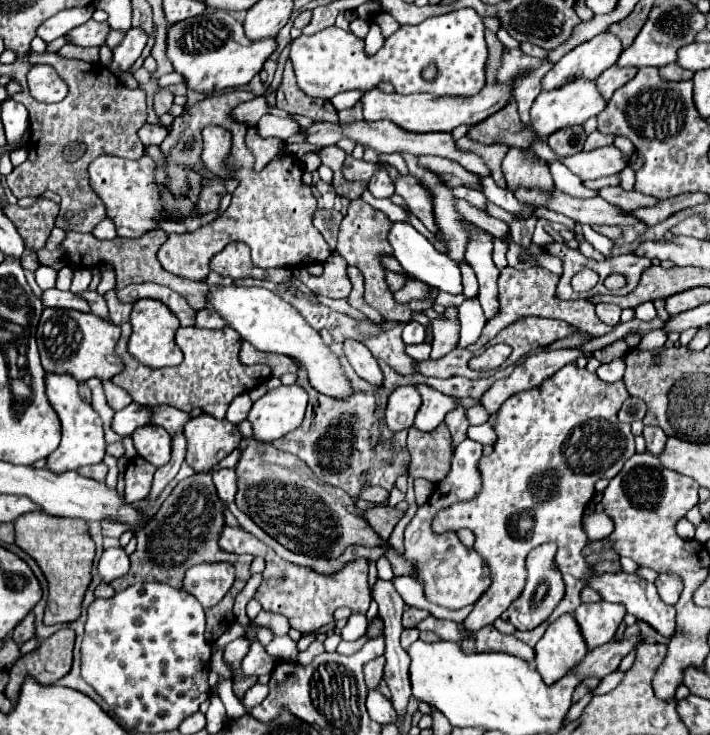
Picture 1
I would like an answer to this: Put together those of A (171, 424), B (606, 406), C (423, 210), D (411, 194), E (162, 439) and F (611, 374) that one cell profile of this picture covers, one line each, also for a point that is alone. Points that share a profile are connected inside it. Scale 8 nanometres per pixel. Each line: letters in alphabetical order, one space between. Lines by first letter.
A
B
C D
E
F

